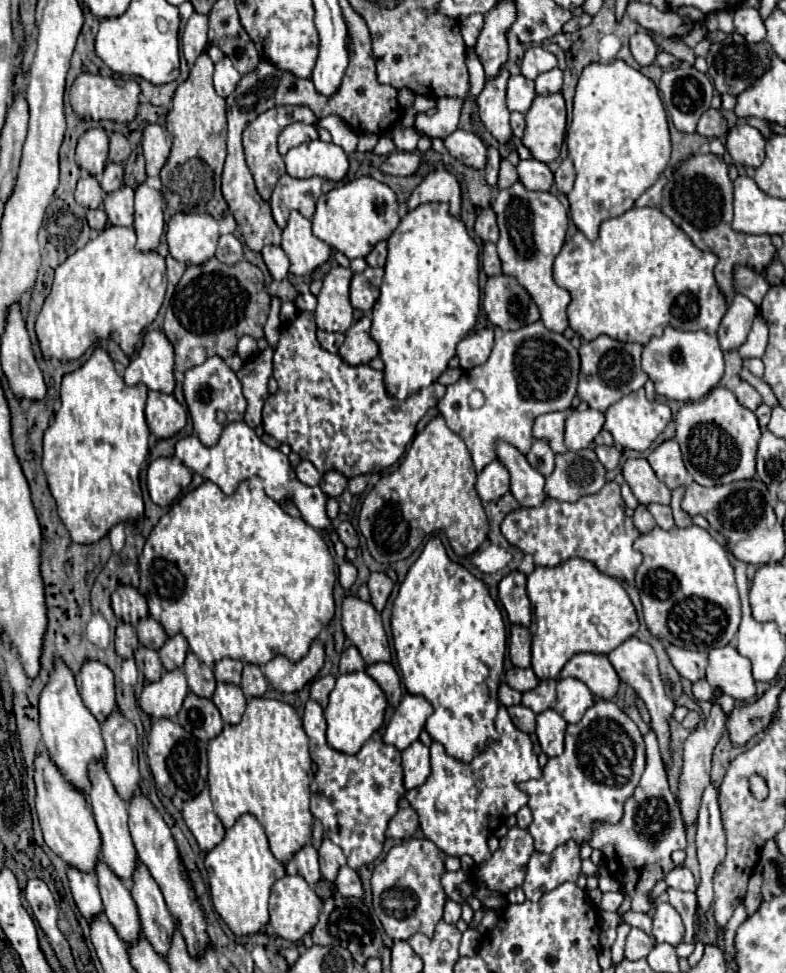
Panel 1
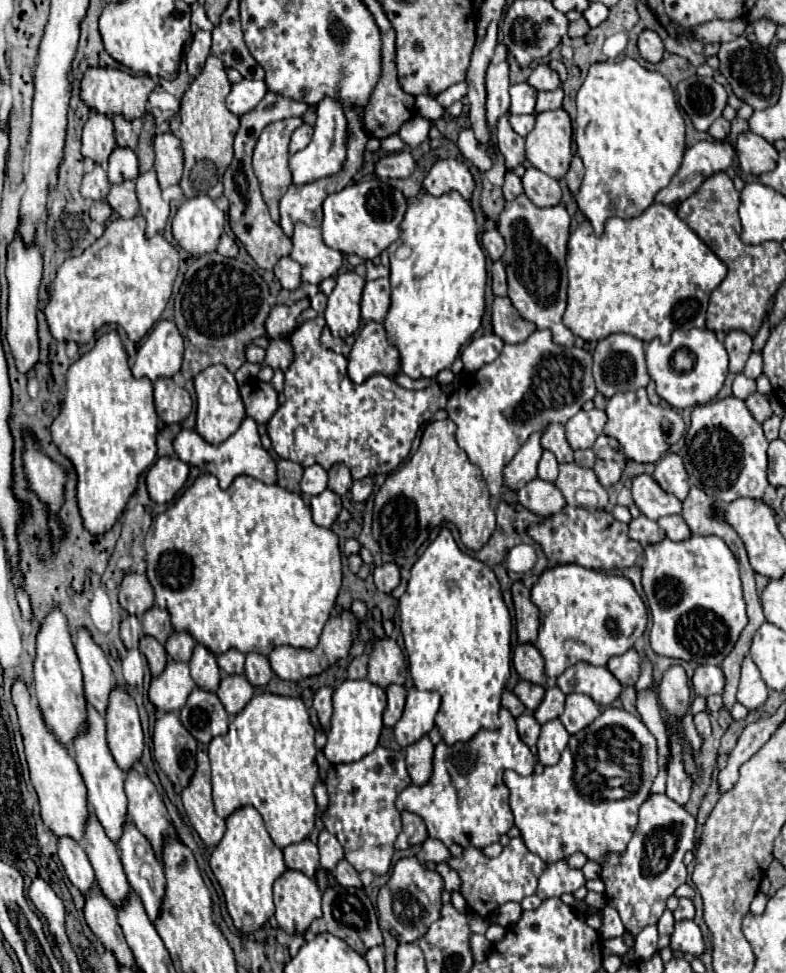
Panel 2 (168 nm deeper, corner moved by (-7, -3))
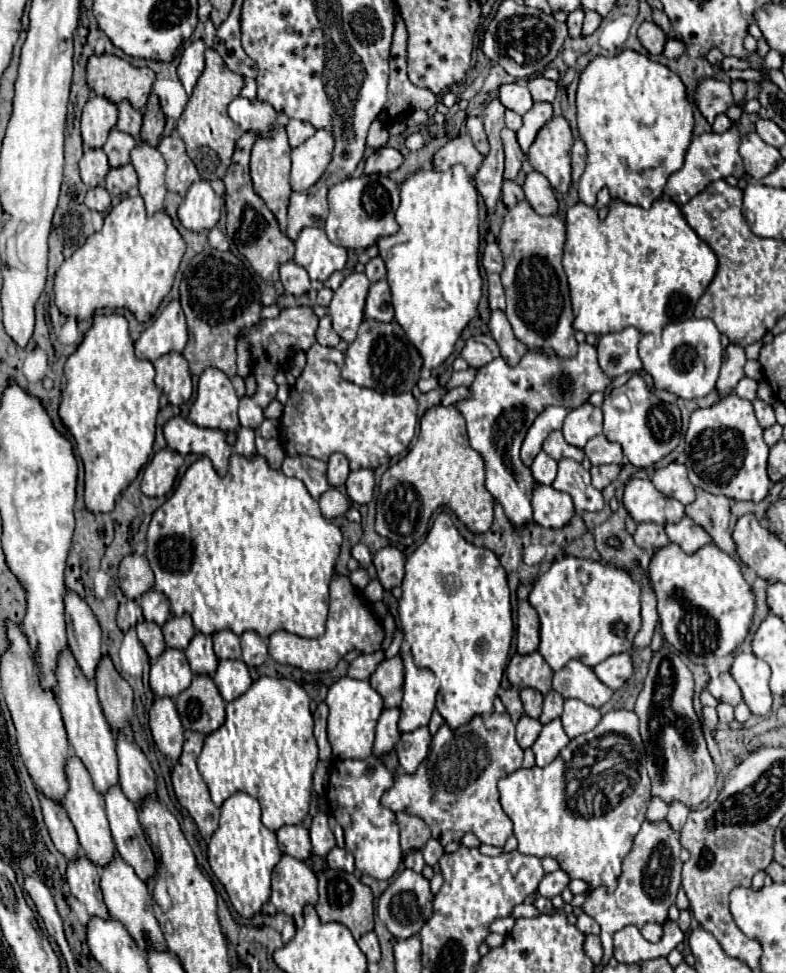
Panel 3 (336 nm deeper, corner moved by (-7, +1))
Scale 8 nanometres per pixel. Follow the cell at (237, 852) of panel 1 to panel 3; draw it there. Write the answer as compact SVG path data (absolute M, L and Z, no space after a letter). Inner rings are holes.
M237 791L225 799L221 805L219 827L211 835L207 847L207 859L215 877L223 883L235 911L243 919L253 917L263 907L263 903L269 901L271 871L277 865L277 859L281 859L281 851L275 833L261 823L261 807L257 799L243 791Z

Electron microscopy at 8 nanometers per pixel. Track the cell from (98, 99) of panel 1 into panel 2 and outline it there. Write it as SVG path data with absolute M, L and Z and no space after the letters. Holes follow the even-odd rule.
M91 67L85 71L83 79L81 79L81 101L107 117L113 115L121 115L127 121L133 119L141 119L145 115L145 107L147 107L147 97L153 91L155 83L151 81L151 77L143 75L143 77L133 77L125 71L119 69L101 69L101 67Z

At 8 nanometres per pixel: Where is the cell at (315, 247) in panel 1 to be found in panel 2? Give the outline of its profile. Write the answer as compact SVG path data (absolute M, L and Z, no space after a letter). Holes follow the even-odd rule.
M305 223L295 225L291 259L301 265L303 281L315 285L327 277L337 275L339 267L343 265L343 255L323 243L321 229L309 227Z

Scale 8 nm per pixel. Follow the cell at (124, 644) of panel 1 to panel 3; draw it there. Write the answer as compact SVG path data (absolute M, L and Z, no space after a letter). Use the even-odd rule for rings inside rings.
M128 600L126 604L121 605L117 612L117 625L123 631L127 632L134 628L139 621L143 620L142 610L137 601Z

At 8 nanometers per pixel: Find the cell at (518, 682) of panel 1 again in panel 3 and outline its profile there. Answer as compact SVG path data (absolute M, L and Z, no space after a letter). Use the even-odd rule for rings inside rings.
M521 689L521 701L525 705L525 715L539 719L541 707L543 707L543 695L533 689Z

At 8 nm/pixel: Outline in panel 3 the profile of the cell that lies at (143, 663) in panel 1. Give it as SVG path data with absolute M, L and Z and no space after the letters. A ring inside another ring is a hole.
M139 621L137 623L137 635L139 635L139 641L145 645L151 659L157 659L157 655L161 655L161 651L165 651L163 633L161 633L161 627L157 623Z

